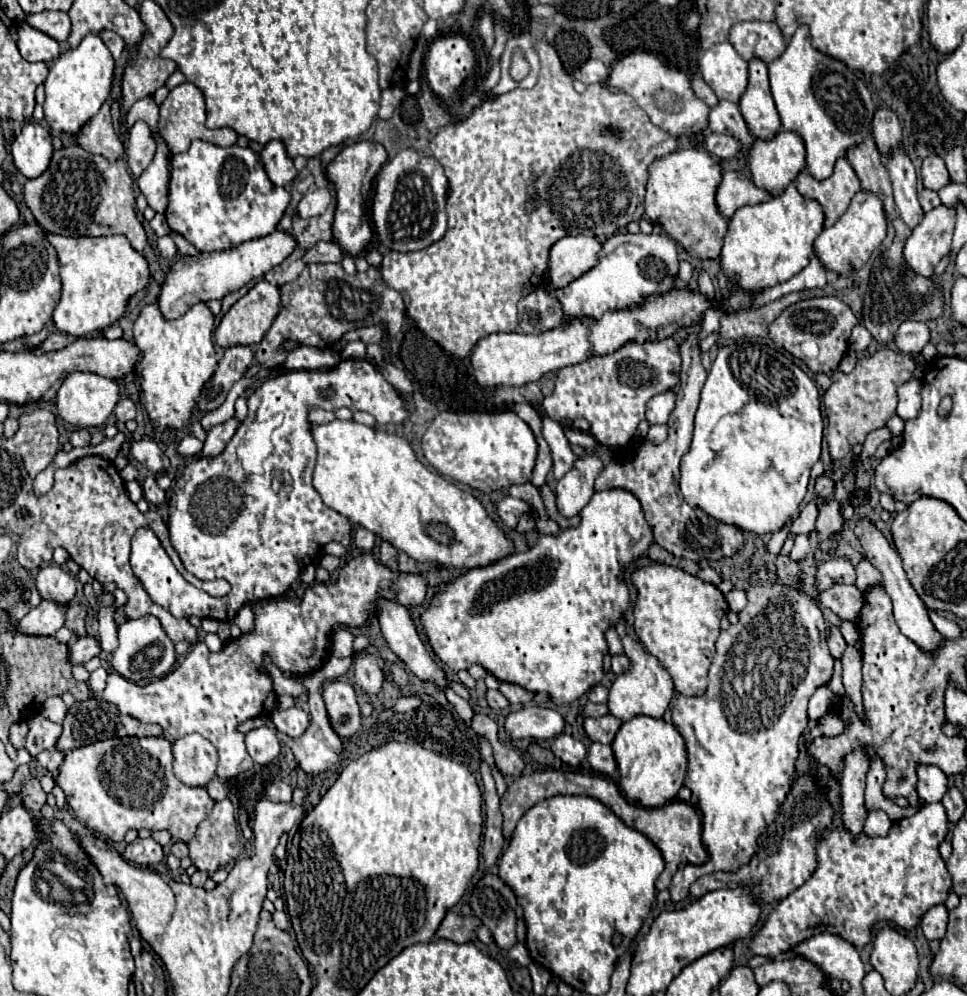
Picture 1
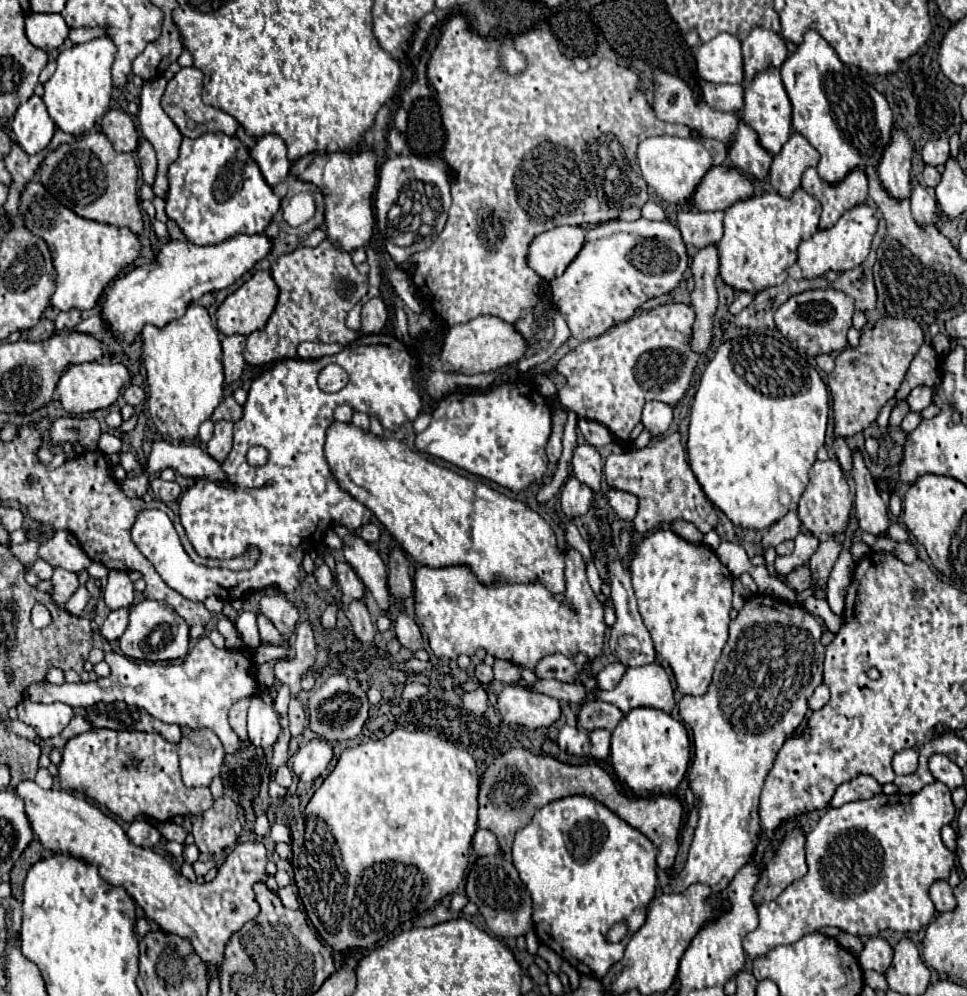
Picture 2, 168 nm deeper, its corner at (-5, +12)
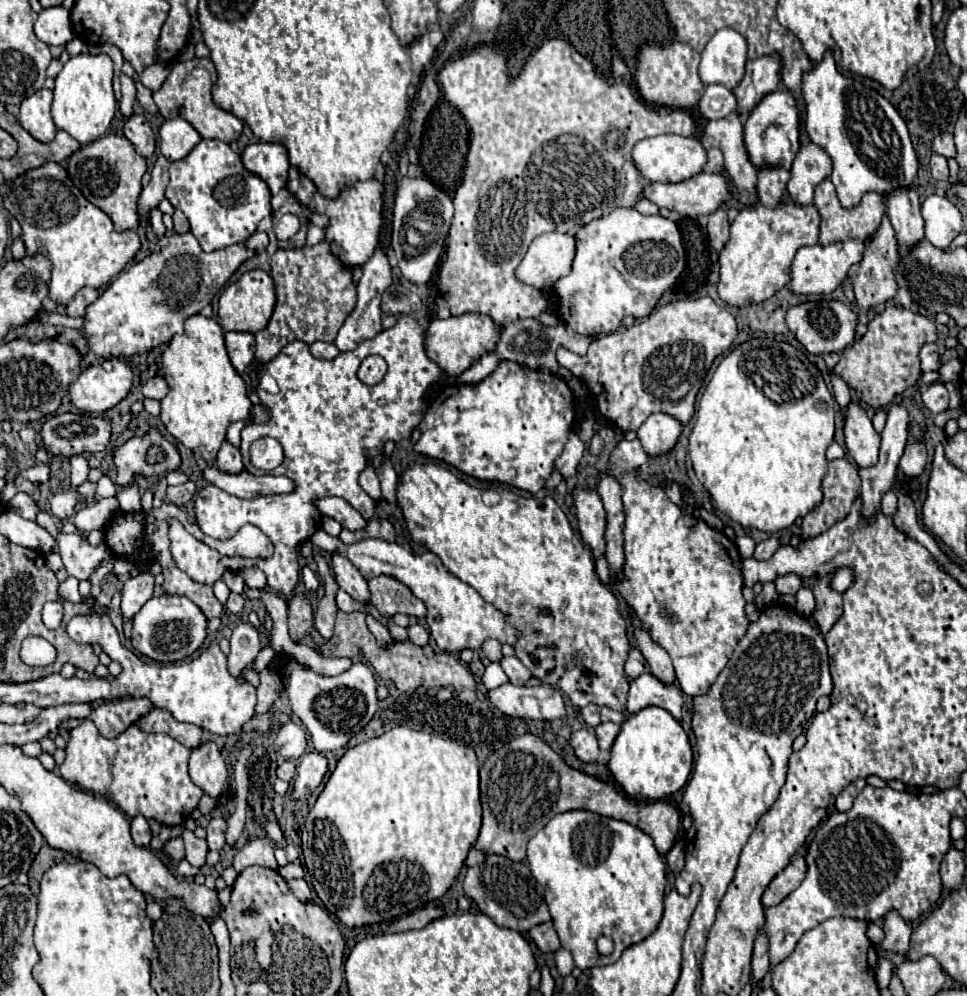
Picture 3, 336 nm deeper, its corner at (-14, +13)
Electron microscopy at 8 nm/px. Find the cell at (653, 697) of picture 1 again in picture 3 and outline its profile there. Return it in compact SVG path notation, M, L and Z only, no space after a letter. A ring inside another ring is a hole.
M644 672L630 682L630 692L628 692L628 702L626 702L626 710L630 714L646 706L660 706L680 720L682 704L684 704L684 698L682 698L680 688L676 684L662 682L650 672Z

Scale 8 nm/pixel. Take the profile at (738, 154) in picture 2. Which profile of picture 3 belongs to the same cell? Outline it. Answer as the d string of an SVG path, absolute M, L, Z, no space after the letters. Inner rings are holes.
M762 166L758 168L758 200L764 206L778 206L786 190L790 172L780 166Z

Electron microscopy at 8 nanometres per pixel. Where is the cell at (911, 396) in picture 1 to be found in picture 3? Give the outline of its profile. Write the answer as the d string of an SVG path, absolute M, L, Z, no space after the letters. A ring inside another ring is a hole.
M930 384L924 392L922 392L922 402L924 406L932 412L932 414L940 414L948 408L948 390L944 384Z

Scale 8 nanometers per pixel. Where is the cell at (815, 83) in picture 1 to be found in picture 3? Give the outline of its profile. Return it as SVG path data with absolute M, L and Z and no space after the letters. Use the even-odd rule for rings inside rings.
M832 48L826 50L822 62L816 62L812 66L812 70L804 72L802 96L806 102L806 124L804 124L804 128L808 132L808 138L814 144L822 146L826 150L826 154L832 158L834 170L830 174L830 180L836 186L836 192L838 192L842 206L850 208L850 206L858 204L862 194L866 194L870 190L878 190L880 194L888 194L890 190L894 190L898 186L914 186L916 172L918 172L918 160L916 160L916 152L914 152L912 142L910 142L906 122L900 118L896 108L882 94L872 92L870 88L866 88L856 78L840 74L836 68Z

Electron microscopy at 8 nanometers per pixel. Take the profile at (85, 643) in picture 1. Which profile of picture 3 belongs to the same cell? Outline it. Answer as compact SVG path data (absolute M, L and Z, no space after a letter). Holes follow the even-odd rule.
M142 572L136 578L128 578L124 582L122 588L124 622L132 620L138 614L138 610L152 598L152 590L154 590L154 576L150 576L148 572Z

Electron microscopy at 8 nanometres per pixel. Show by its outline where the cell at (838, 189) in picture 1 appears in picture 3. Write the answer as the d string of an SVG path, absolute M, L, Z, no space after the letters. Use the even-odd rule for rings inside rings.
M828 178L816 186L814 206L818 208L818 212L822 216L822 224L820 224L820 244L822 246L826 246L830 242L846 240L846 238L862 238L864 242L868 242L886 212L886 200L878 192L868 192L854 208L844 208L836 196L830 196L830 180Z

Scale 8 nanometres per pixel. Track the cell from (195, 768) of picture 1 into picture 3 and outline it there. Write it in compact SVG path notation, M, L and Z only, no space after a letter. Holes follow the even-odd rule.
M202 742L198 748L190 750L190 778L208 796L220 796L228 782L226 760L216 742Z

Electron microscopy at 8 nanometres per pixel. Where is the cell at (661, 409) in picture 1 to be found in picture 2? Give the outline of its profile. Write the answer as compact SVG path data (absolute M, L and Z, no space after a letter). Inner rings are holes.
M661 401L645 403L641 423L653 437L667 433L671 421L673 421L673 407L671 405L661 403Z

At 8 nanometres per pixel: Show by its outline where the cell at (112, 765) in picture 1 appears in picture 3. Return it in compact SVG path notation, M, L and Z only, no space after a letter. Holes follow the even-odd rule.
M84 720L82 726L70 732L66 760L58 768L66 782L104 796L130 818L142 814L160 824L176 826L188 818L204 796L204 792L190 782L188 756L190 750L166 734L146 734L138 730L138 726L130 726L114 740L108 740L90 720Z

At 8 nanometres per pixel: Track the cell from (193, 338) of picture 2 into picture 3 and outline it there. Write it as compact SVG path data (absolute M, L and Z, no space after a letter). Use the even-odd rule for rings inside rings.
M202 314L190 316L184 334L174 336L162 352L162 368L168 394L160 402L160 418L166 430L206 462L212 462L226 438L226 428L236 420L246 420L252 408L246 384L230 364L220 324Z

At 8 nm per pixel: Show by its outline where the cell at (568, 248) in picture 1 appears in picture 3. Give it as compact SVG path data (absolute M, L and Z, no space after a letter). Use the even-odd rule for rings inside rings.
M548 232L538 238L528 248L528 254L520 262L516 276L518 280L546 290L552 288L556 280L566 276L572 268L576 254L576 238L564 232Z

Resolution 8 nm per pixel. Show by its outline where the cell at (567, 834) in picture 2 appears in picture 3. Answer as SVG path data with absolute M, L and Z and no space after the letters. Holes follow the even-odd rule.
M590 810L560 812L530 838L528 866L538 884L544 886L544 900L548 904L562 948L566 948L572 954L574 964L582 970L602 964L614 964L628 946L652 934L662 918L666 864L658 854L654 840L640 828L624 820L600 816ZM598 936L608 936L614 940L614 952L610 956L598 954Z

